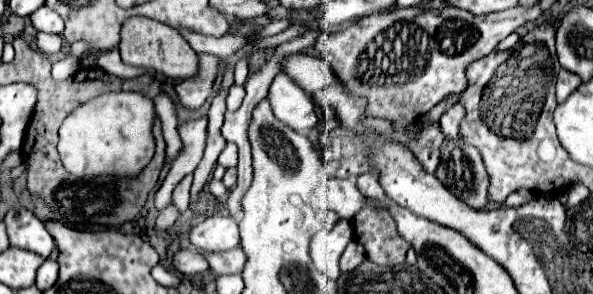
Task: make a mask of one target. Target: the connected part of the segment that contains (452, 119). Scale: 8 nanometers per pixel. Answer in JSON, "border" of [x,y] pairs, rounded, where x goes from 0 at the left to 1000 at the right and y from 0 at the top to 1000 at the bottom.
{"border":[[[772,350],[766,357],[762,374],[749,384],[742,401],[742,422],[745,422],[745,442],[749,442],[750,473],[769,469],[776,446],[776,415],[784,395],[784,371],[779,354]]]}

